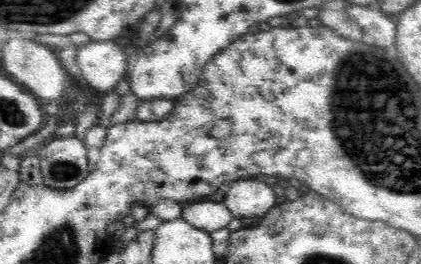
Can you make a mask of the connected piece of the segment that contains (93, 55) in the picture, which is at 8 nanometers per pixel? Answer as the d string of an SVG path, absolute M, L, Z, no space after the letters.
M91 41L81 48L77 47L76 59L82 78L101 92L113 91L130 67L130 59L122 52L122 46L113 41Z

